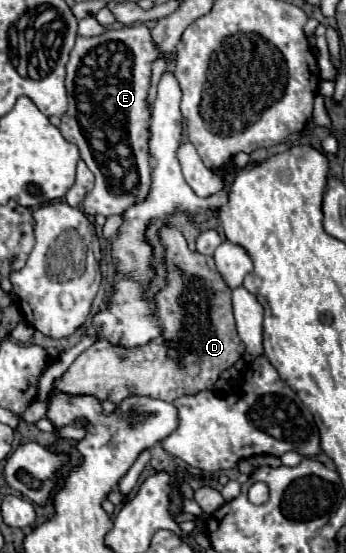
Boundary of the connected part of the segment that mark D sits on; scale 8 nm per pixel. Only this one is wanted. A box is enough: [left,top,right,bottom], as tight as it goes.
[23,221,245,425]

